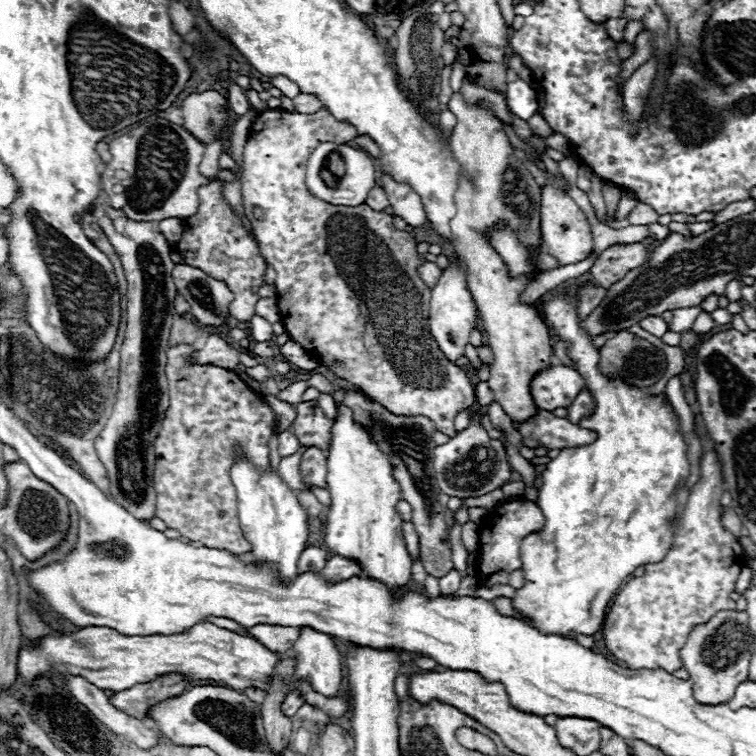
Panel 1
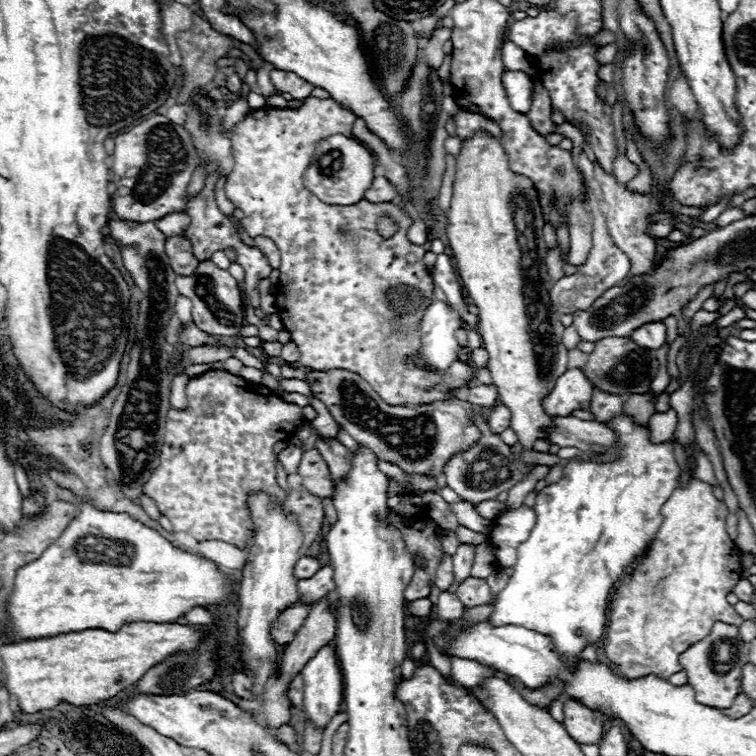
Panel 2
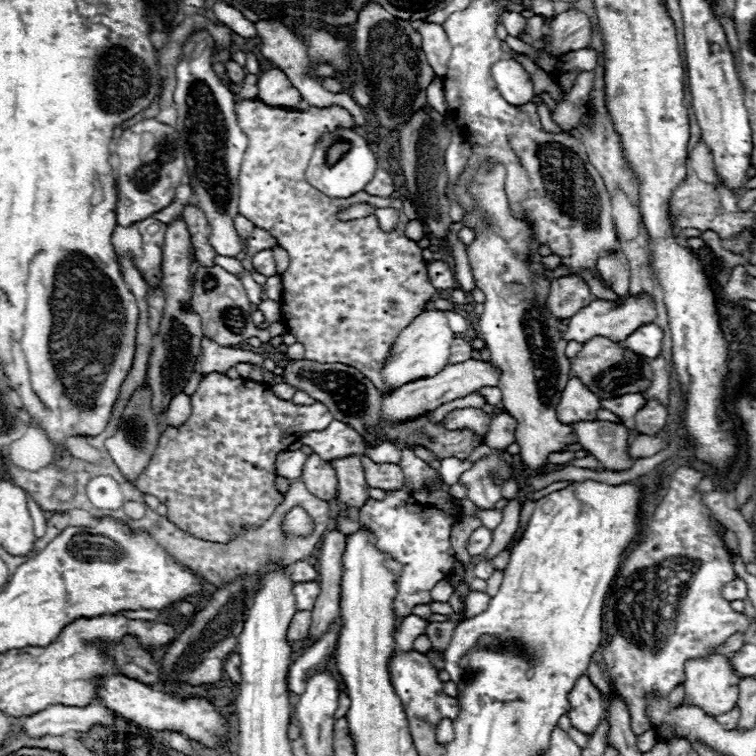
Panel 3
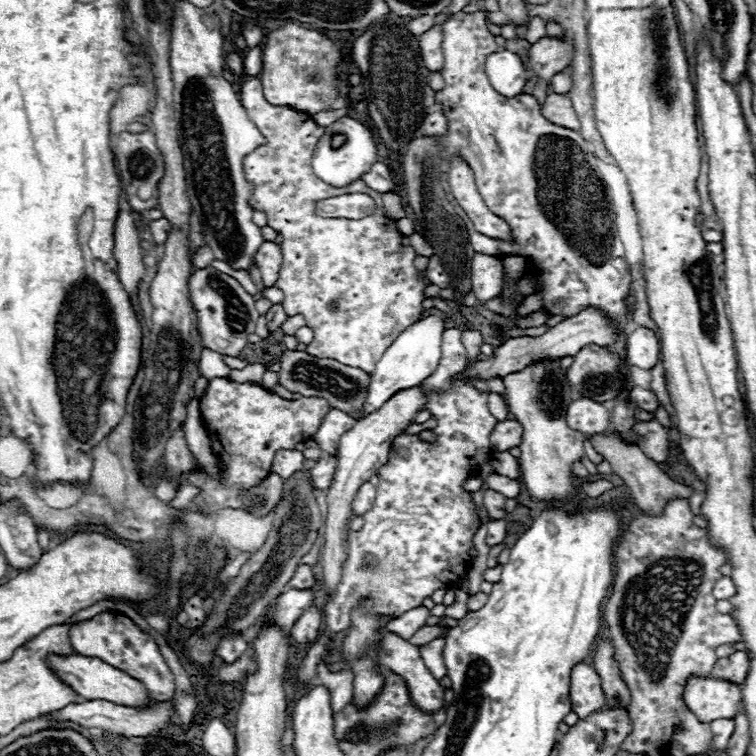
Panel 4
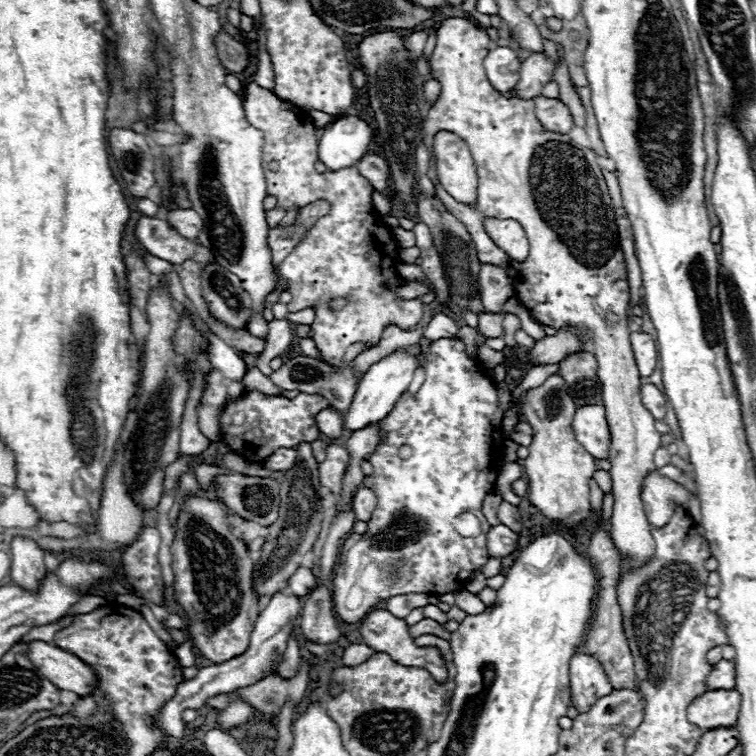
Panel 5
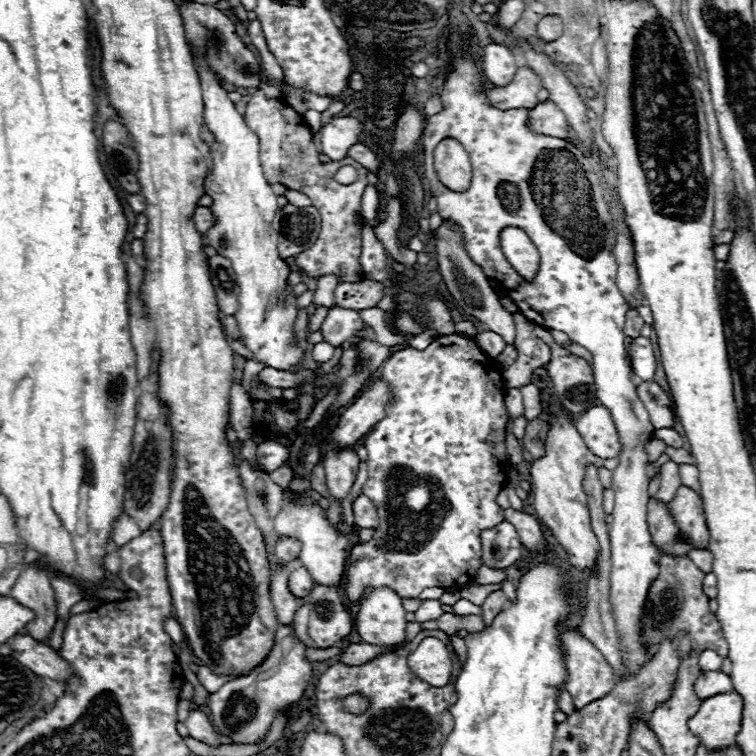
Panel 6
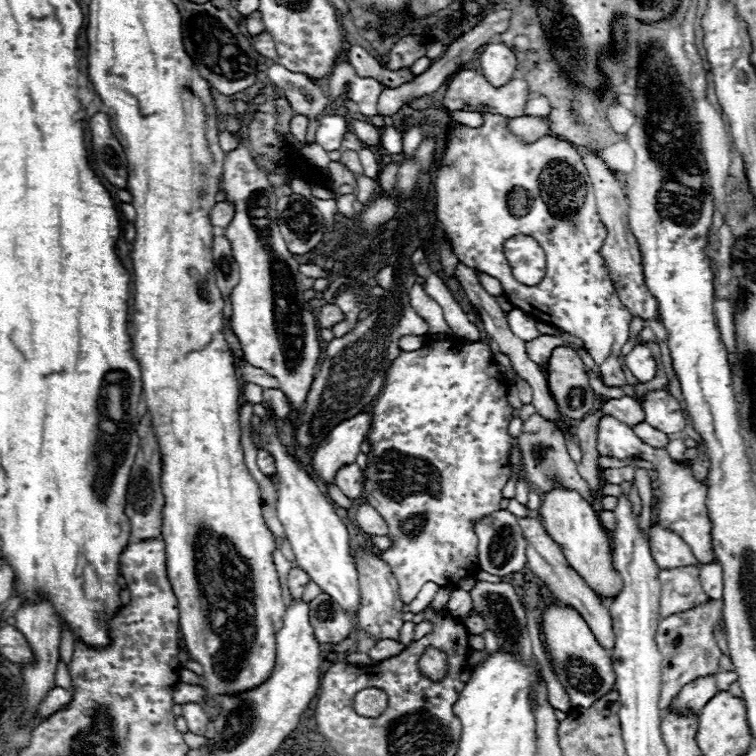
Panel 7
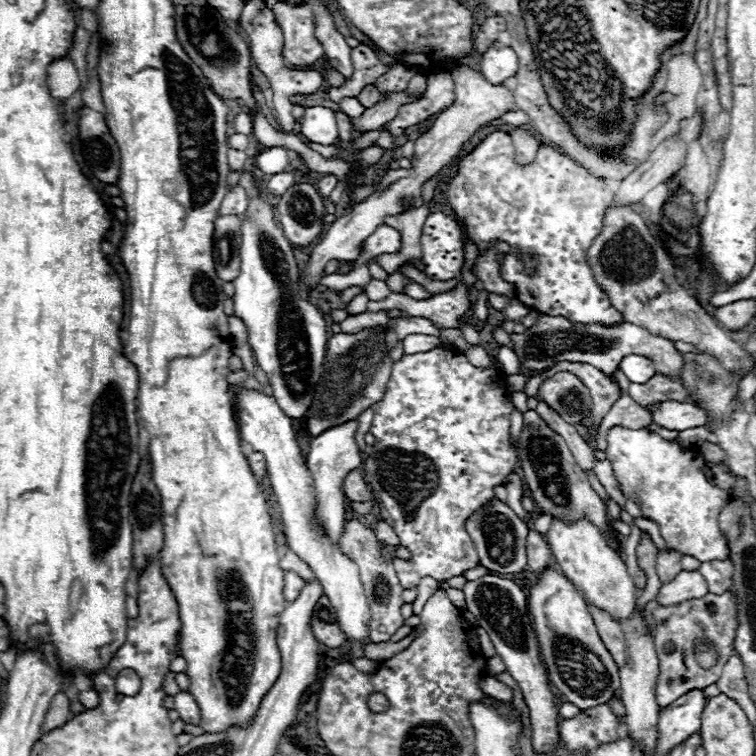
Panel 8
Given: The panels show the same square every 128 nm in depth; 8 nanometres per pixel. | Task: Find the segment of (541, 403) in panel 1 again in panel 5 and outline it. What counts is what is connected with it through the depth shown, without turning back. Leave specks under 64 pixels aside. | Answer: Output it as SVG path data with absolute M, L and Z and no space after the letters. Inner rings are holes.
M582 406L576 410L572 428L576 434L576 440L590 452L594 458L602 460L610 454L610 428L606 422L604 406Z

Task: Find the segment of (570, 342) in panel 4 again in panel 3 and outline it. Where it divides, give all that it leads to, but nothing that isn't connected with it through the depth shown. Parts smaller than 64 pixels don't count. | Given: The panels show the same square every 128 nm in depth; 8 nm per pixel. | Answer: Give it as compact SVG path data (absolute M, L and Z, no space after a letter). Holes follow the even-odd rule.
M626 296L626 298L622 298L622 302L594 300L586 308L578 310L572 318L568 318L568 324L566 324L566 330L564 330L564 340L566 342L574 340L578 344L586 344L586 340L590 340L592 336L604 336L608 340L622 342L634 330L652 322L654 318L656 318L656 308L654 308L654 300L650 296L640 296L640 298ZM466 360L460 364L448 364L442 372L438 372L432 378L422 378L416 382L408 382L400 388L396 388L392 394L388 394L382 400L382 420L388 422L406 422L406 420L414 420L422 414L426 414L428 410L438 408L440 404L452 402L456 398L464 398L484 386L496 386L498 384L498 376L500 370L492 366L492 362L482 362L482 360ZM338 528L328 530L322 540L318 556L318 582L320 594L312 610L312 624L308 638L298 654L302 654L310 644L314 644L330 626L330 622L340 612L340 580L342 580L342 552L346 548L346 534Z

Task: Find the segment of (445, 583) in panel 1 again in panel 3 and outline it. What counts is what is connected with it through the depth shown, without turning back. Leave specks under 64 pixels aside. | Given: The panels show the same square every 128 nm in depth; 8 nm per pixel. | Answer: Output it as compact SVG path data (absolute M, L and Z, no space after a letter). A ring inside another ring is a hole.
M480 526L480 528L470 536L468 554L470 554L470 556L482 554L490 544L492 544L492 530L486 528L486 526Z

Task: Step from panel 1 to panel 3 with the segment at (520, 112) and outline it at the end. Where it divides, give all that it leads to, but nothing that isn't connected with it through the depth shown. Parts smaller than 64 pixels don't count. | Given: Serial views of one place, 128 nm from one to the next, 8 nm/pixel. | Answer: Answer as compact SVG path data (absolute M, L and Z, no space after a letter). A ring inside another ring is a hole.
M504 58L504 60L494 62L492 76L494 76L498 92L512 106L522 106L534 100L536 92L534 92L532 80L528 72L524 70L524 66L516 62L514 58Z

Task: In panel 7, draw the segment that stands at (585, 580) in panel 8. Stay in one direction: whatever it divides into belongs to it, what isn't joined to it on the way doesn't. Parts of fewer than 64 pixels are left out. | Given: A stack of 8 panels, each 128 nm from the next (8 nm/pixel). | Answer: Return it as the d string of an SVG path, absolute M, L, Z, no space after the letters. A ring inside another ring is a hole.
M552 490L542 496L540 516L550 538L562 548L570 568L574 568L598 596L612 600L622 590L622 576L614 570L610 538L592 506L574 490Z

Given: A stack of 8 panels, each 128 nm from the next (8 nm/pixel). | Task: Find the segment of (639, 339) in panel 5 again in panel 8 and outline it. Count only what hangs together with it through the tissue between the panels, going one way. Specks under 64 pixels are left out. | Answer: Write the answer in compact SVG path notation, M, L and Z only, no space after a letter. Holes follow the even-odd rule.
M630 354L630 356L626 356L622 360L620 370L626 374L626 378L630 382L644 384L656 374L656 364L650 358L644 358L644 356L638 356L638 354Z

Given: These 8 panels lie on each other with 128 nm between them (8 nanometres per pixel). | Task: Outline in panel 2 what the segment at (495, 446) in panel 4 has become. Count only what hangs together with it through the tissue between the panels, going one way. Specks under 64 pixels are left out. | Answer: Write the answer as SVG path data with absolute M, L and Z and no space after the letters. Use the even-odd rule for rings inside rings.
M506 406L492 408L486 422L494 434L502 434L506 428L510 428L510 410Z

